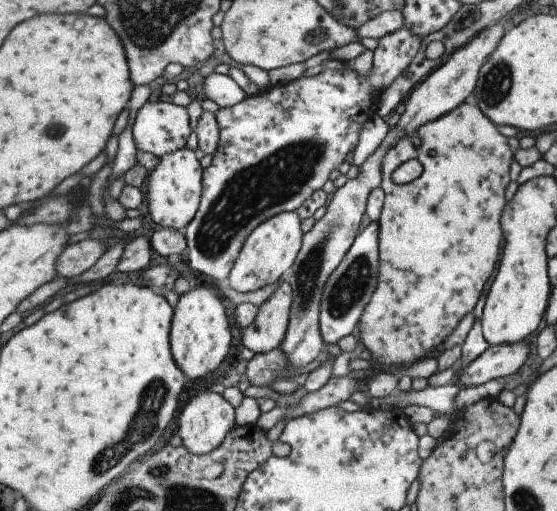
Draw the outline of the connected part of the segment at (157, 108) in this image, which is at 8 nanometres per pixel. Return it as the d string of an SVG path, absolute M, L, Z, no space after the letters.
M145 102L137 110L132 124L133 145L136 151L150 153L160 158L163 155L167 155L167 153L173 153L183 148L185 141L187 141L185 136L189 129L187 111L183 106L177 106L167 102Z

